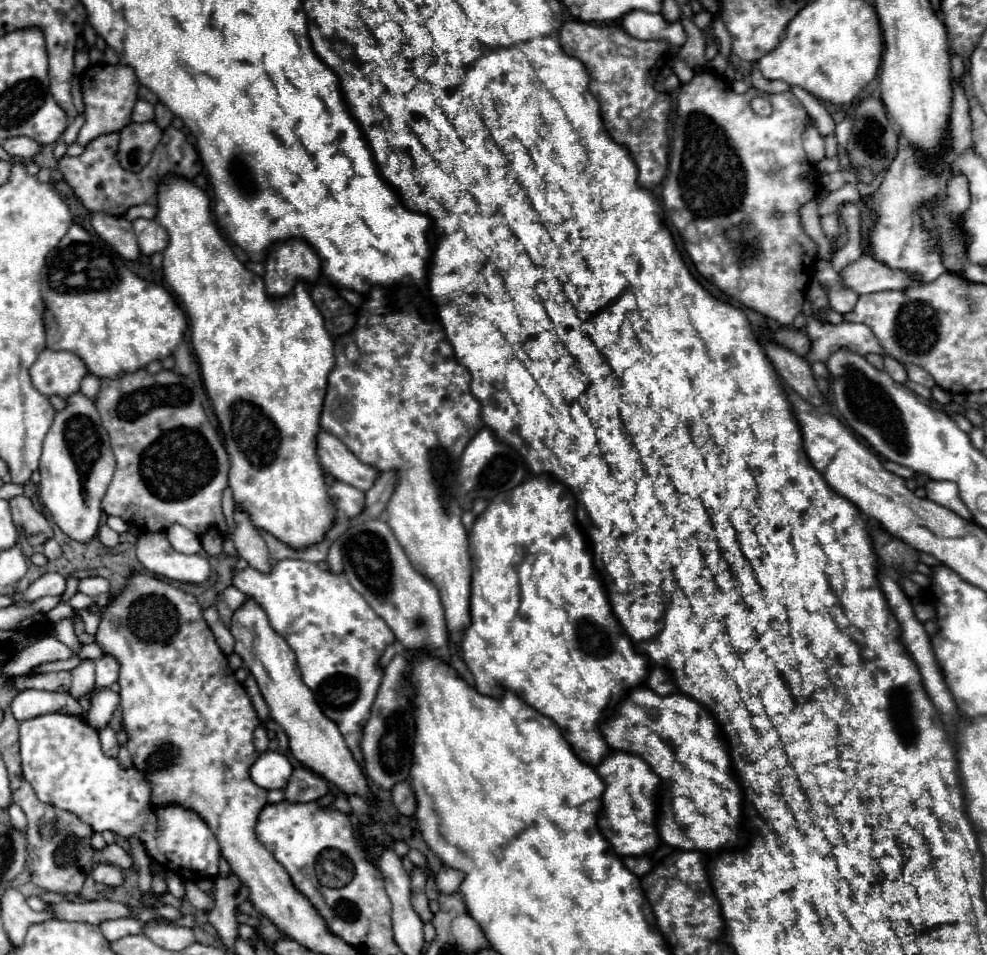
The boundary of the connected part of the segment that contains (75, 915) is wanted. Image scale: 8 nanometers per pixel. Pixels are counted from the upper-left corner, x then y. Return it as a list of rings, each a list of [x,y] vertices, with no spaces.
[[[106,898],[84,902],[84,904],[72,904],[72,902],[62,902],[54,904],[50,908],[56,918],[68,920],[68,922],[86,922],[86,924],[100,924],[110,918],[122,918],[122,916],[132,916],[130,908],[122,902],[112,902]]]

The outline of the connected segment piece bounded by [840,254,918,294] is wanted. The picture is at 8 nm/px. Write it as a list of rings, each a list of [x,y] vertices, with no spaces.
[[[862,254],[856,262],[848,264],[840,272],[842,284],[856,294],[870,294],[880,290],[904,290],[908,286],[918,286],[912,282],[906,272],[892,270],[882,262],[874,260],[870,254]]]

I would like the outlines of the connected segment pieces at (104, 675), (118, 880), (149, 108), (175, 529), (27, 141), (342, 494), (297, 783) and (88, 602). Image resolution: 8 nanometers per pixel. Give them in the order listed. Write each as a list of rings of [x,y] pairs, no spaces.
[[[104,654],[102,658],[94,660],[94,666],[96,666],[96,686],[98,688],[110,688],[118,680],[120,666],[114,656]]]
[[[98,864],[94,870],[92,870],[92,878],[104,886],[120,886],[124,882],[124,876],[122,876],[122,870],[114,864]]]
[[[138,100],[132,110],[132,122],[148,122],[154,120],[154,106],[146,100]]]
[[[174,524],[174,526],[166,528],[166,536],[168,536],[168,542],[172,544],[172,548],[182,554],[198,554],[202,550],[200,536],[196,536],[182,524]]]
[[[16,136],[16,138],[6,138],[2,142],[4,150],[14,156],[14,158],[22,158],[22,160],[30,160],[40,152],[40,144],[34,142],[32,138],[26,136]]]
[[[334,482],[328,488],[328,494],[340,514],[344,514],[348,518],[356,518],[364,512],[364,492],[362,490],[354,488],[350,484],[344,484],[344,482]]]
[[[296,768],[294,776],[288,782],[288,788],[284,790],[286,802],[312,802],[328,794],[328,784],[324,778],[316,776],[308,768]]]
[[[77,593],[75,596],[68,600],[68,604],[77,610],[87,610],[95,603],[94,599],[86,594]]]

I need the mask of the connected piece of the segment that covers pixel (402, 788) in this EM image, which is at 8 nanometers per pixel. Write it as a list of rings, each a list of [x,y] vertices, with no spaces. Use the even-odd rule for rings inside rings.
[[[410,782],[396,784],[392,788],[392,800],[394,800],[394,806],[398,808],[400,814],[412,816],[416,812],[416,798],[414,798],[414,790],[412,790]]]

